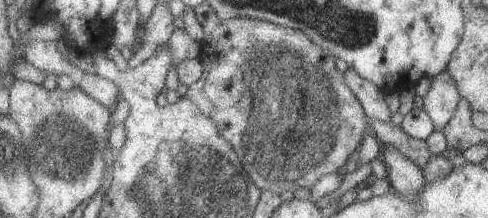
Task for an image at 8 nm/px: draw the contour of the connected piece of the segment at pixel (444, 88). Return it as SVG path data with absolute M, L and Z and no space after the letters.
M447 70L430 78L430 89L423 96L422 107L432 121L433 131L442 132L444 125L456 111L458 99L460 95L456 89L456 81Z

